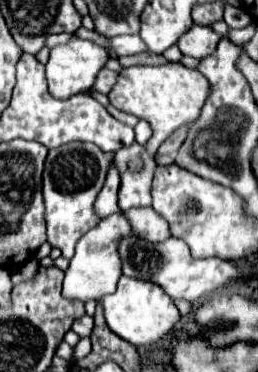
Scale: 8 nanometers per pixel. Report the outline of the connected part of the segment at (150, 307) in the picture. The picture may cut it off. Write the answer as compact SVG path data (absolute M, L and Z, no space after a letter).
M120 277L118 289L116 293L106 295L104 299L100 299L100 303L104 305L104 315L106 315L106 323L108 327L120 335L124 341L132 343L132 345L152 345L162 341L180 321L180 311L174 305L174 301L170 299L170 295L160 289L156 283L148 283L148 281L138 281L132 277Z

